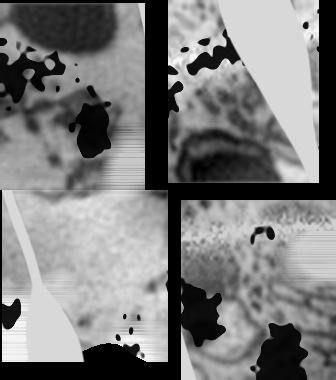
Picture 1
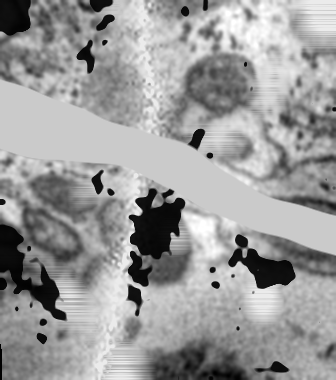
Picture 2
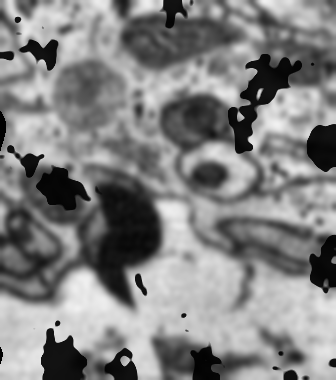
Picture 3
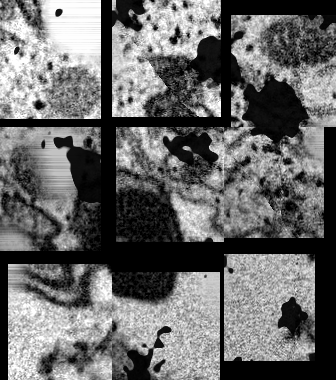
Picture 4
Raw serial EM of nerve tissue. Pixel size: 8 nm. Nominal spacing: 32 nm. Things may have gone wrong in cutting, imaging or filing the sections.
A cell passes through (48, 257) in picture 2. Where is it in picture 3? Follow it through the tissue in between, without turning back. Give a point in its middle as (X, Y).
(13, 260)

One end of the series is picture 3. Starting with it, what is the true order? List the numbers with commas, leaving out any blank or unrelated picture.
3, 2, 1, 4

